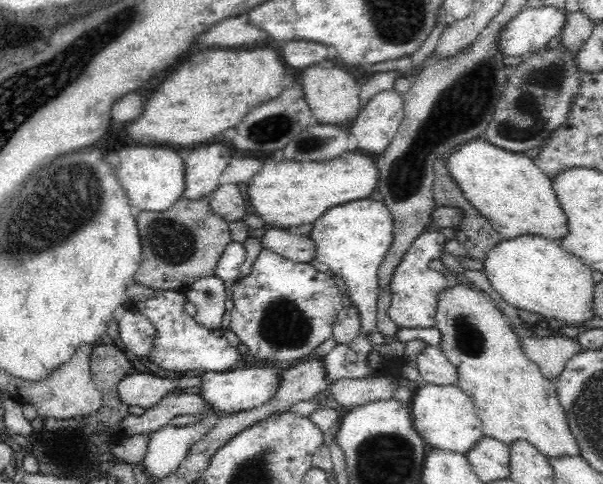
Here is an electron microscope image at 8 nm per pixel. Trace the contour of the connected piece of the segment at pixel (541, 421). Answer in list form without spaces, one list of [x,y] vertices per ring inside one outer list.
[[[457,281],[437,292],[435,318],[435,328],[440,332],[438,347],[454,365],[457,385],[470,395],[484,435],[496,438],[508,446],[514,439],[525,440],[546,457],[579,454],[579,446],[568,428],[565,413],[558,402],[554,381],[544,377],[540,367],[526,356],[520,337],[508,326],[504,313],[491,295],[475,283]]]

